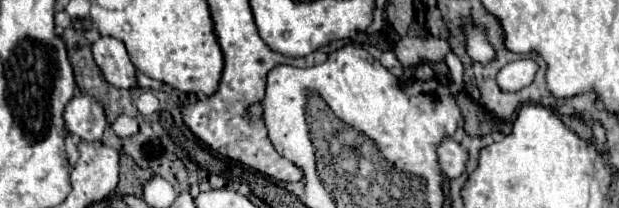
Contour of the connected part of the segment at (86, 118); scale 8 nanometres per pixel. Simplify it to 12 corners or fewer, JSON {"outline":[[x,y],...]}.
{"outline":[[77,95],[65,107],[69,133],[99,141],[107,127],[103,107]]}

